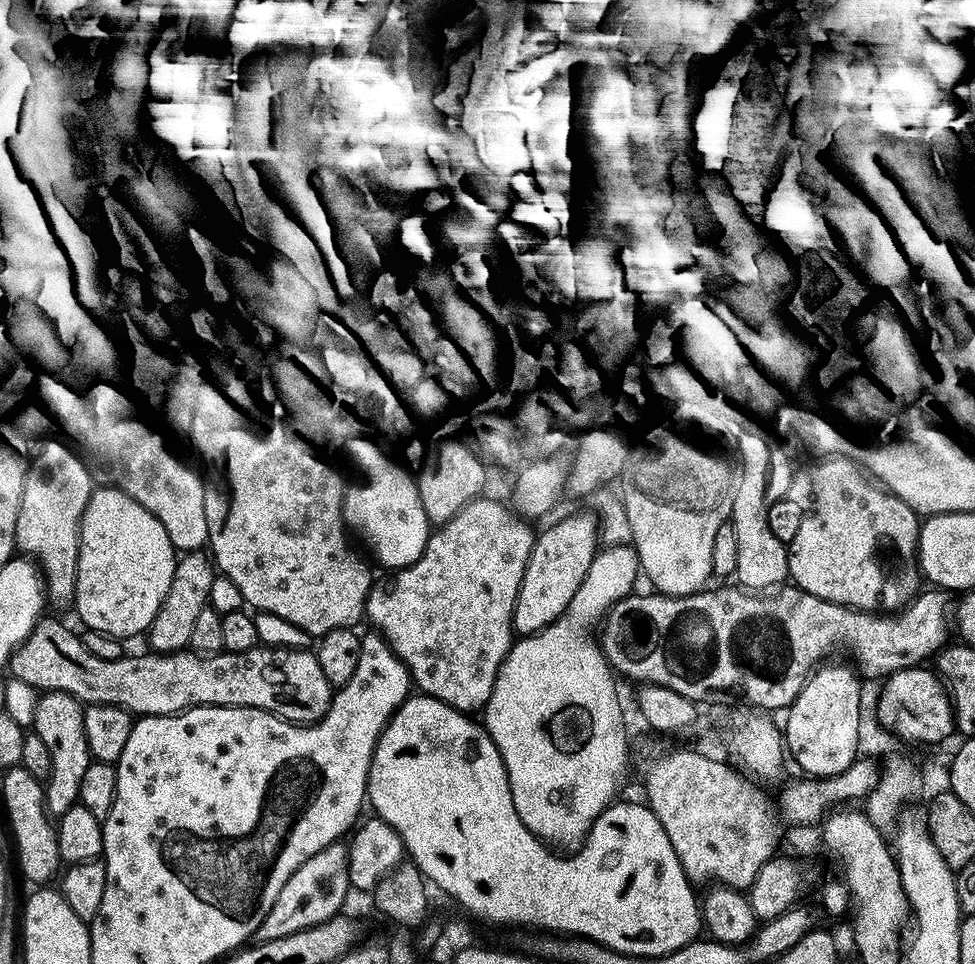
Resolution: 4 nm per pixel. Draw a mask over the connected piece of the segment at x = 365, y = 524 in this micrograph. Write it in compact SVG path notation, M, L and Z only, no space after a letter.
M353 439L351 452L360 471L360 481L347 485L342 506L345 525L372 547L373 554L388 570L410 567L424 553L430 535L426 510L422 510L415 479L403 463L395 460L395 464L376 440Z

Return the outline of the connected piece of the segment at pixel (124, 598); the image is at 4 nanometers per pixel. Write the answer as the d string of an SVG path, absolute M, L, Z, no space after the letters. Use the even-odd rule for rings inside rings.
M100 486L86 502L86 508L80 518L80 549L78 550L78 574L76 575L76 598L74 607L80 615L85 629L101 632L103 636L136 636L147 633L154 622L154 614L170 590L170 578L178 559L177 549L173 548L162 522L150 514L134 498L122 490Z

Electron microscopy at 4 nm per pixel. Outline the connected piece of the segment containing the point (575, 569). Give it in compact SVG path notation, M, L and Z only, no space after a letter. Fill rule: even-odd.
M590 512L570 516L535 537L512 616L513 629L519 635L539 632L564 615L570 599L585 580L599 544L599 522Z

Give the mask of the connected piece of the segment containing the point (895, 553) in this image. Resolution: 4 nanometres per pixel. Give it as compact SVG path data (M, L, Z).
M833 456L812 463L816 464L808 464L793 475L786 495L801 508L800 525L792 541L789 539L786 544L791 583L832 604L870 613L879 610L892 614L911 604L922 588L922 573L916 555L921 517L906 502L873 482L869 473L855 460Z

